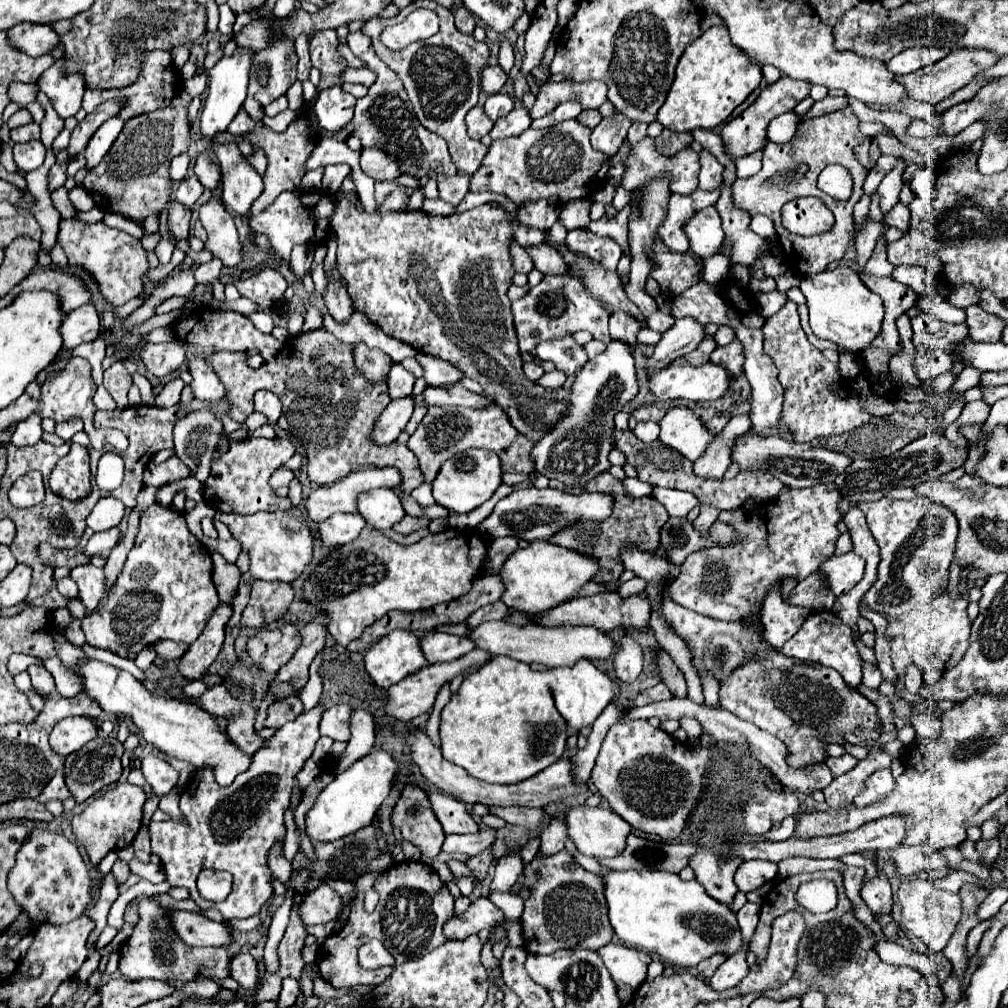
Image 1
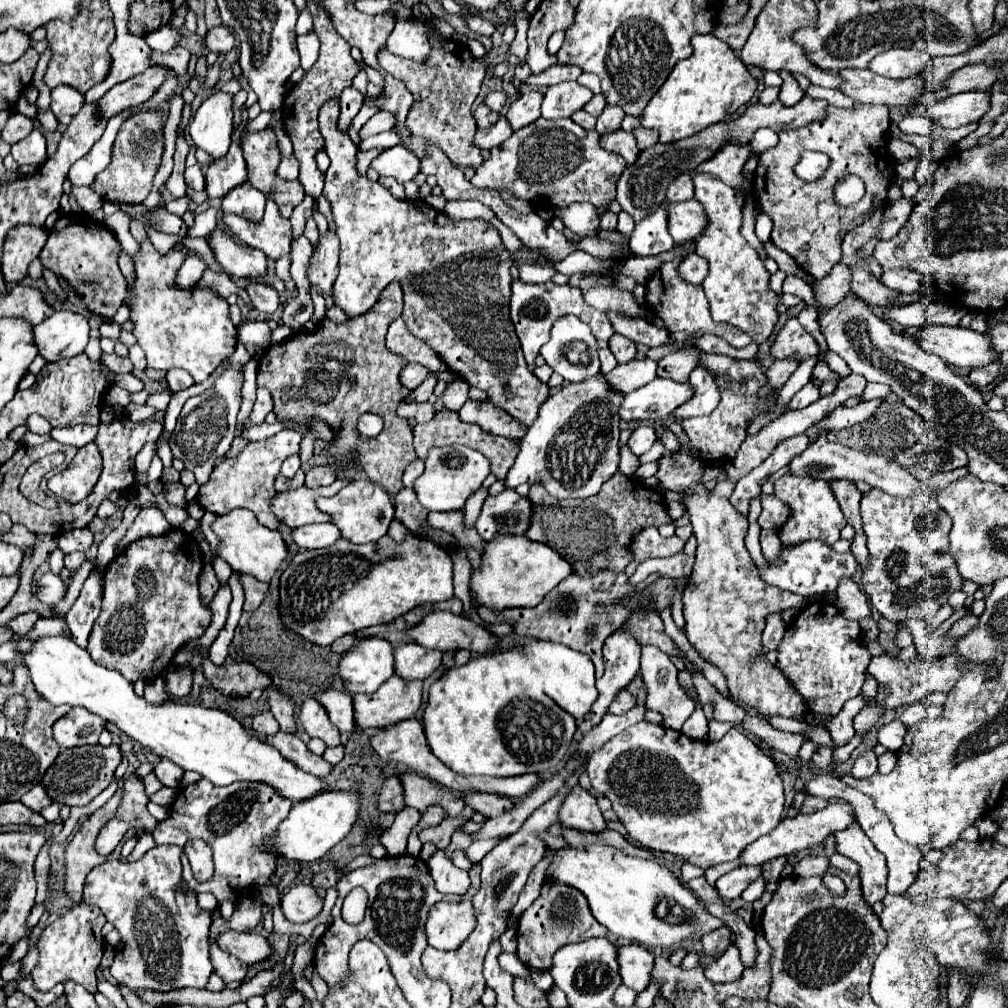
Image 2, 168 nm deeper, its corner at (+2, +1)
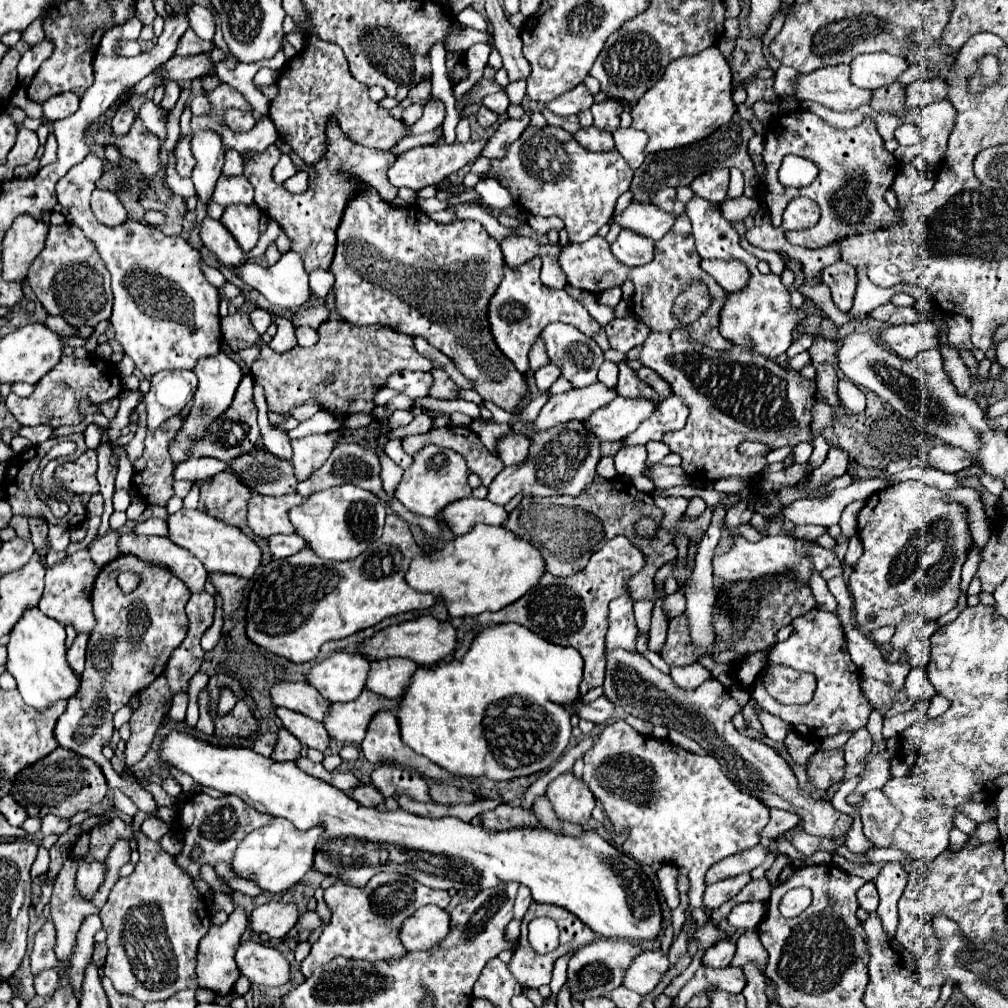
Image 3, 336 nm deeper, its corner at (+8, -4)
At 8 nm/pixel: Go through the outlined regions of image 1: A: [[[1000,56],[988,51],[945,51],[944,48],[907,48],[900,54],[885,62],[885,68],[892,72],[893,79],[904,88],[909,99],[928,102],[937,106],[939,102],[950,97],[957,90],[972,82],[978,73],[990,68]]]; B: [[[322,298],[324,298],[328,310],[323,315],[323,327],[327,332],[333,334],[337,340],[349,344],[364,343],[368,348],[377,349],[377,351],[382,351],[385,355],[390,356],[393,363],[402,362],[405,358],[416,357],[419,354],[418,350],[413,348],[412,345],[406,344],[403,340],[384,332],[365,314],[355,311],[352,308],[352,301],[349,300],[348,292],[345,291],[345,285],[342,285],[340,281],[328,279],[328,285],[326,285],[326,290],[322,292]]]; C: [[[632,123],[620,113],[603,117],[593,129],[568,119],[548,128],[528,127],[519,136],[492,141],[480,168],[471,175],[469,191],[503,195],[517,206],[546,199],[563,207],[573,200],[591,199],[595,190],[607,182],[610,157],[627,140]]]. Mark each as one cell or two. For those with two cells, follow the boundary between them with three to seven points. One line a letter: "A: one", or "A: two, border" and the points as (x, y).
A: two, border (949, 52), (934, 63), (919, 67), (909, 73), (893, 75)
B: two, border (354, 310), (345, 320), (336, 320), (327, 312)
C: two, border (592, 129), (590, 135), (591, 145), (609, 157)

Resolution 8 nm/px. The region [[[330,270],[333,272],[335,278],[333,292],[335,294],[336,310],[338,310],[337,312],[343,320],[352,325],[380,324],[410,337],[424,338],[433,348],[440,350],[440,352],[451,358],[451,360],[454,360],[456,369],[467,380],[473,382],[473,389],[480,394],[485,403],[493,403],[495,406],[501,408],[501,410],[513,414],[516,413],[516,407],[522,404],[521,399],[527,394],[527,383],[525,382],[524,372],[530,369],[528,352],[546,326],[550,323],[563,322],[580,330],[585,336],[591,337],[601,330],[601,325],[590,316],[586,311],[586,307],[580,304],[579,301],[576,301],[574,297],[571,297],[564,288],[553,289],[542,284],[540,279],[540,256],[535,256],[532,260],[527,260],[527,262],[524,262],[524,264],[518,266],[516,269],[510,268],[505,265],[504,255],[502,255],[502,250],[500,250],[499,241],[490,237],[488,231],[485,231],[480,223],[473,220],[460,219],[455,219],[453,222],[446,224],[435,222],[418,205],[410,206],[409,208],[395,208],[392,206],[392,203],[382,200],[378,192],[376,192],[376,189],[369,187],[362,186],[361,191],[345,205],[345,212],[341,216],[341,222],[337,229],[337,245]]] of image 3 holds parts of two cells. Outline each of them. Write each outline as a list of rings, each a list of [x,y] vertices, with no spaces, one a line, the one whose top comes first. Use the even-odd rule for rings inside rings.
[[[363,186],[361,187],[361,191],[345,205],[345,212],[341,216],[341,222],[337,229],[335,255],[332,260],[332,265],[330,266],[330,270],[333,272],[335,278],[333,284],[335,306],[343,320],[352,325],[380,324],[410,337],[424,338],[433,348],[440,350],[440,352],[451,358],[451,360],[454,360],[456,369],[458,369],[467,380],[473,382],[473,389],[480,394],[485,403],[493,403],[495,406],[501,408],[501,410],[515,414],[516,407],[522,404],[521,399],[527,394],[525,376],[516,370],[512,361],[504,356],[503,352],[496,346],[487,318],[488,303],[494,292],[496,292],[496,288],[499,288],[500,282],[503,280],[504,268],[504,255],[502,255],[502,250],[500,250],[499,241],[490,237],[488,231],[485,231],[480,223],[473,220],[460,219],[455,219],[453,222],[446,224],[435,222],[431,220],[428,213],[421,210],[418,205],[410,206],[409,208],[395,208],[392,206],[392,203],[382,200],[378,192],[376,192],[376,189]]]
[[[540,256],[527,260],[516,269],[505,265],[503,280],[488,303],[487,318],[496,346],[523,375],[530,369],[528,352],[531,346],[550,323],[570,324],[585,336],[591,337],[601,330],[601,325],[590,316],[583,304],[571,297],[564,288],[553,289],[544,286],[540,276]]]

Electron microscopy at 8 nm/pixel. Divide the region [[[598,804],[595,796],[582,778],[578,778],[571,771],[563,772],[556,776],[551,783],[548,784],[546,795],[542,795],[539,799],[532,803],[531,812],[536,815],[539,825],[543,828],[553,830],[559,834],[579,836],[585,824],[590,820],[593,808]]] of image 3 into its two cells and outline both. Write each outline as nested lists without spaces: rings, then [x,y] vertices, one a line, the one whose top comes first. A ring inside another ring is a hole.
[[[571,771],[563,772],[551,780],[545,796],[558,817],[583,827],[598,804],[584,780]]]
[[[545,795],[540,796],[539,799],[535,800],[535,803],[532,803],[531,812],[536,815],[541,827],[548,828],[559,834],[579,836],[584,829],[583,826],[564,821],[558,817]]]

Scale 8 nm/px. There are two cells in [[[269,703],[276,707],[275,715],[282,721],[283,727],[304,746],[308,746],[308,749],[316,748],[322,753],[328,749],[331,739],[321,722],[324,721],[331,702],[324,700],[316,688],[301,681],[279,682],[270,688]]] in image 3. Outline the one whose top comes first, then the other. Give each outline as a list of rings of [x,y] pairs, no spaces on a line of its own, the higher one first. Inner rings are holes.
[[[284,681],[270,688],[269,703],[276,708],[288,708],[323,722],[331,702],[324,700],[316,688],[307,682]]]
[[[276,708],[275,713],[282,721],[283,727],[304,746],[308,746],[308,749],[316,748],[322,753],[328,749],[331,739],[320,722],[316,722],[300,712],[288,710],[288,708]]]

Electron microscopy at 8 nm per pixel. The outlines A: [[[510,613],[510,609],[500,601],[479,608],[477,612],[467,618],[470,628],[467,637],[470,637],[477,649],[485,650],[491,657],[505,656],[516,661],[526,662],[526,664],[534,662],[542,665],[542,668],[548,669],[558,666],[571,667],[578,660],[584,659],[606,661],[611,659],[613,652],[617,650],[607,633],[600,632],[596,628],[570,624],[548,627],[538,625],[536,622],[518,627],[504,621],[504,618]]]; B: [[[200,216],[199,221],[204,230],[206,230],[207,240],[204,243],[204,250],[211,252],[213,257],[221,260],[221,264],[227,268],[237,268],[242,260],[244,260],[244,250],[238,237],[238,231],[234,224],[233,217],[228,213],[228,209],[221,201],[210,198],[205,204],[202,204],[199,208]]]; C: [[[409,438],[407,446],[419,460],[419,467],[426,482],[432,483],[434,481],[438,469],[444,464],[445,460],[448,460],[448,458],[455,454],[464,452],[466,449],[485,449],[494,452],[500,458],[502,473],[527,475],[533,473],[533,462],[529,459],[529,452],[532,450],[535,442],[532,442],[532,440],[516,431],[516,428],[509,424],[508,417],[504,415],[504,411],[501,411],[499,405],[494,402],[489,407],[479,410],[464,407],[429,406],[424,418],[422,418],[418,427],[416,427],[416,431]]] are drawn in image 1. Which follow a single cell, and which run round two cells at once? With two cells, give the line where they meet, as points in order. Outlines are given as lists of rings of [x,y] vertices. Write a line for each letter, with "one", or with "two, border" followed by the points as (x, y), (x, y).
A: two, border (503, 619), (481, 621), (470, 629)
B: one
C: one

